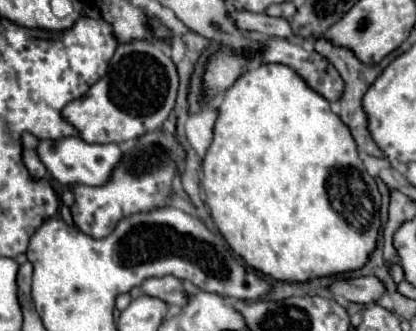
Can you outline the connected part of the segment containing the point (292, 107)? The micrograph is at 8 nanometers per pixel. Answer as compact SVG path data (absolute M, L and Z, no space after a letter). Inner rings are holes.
M263 63L257 69L249 69L243 73L233 87L229 87L217 107L217 121L213 129L213 141L207 149L207 155L203 159L203 189L205 189L205 203L211 209L211 217L225 237L225 241L231 245L231 249L241 255L247 265L253 269L271 275L277 281L309 281L313 277L323 277L323 275L335 275L335 273L345 273L359 269L367 263L371 251L375 249L377 243L377 233L381 227L379 221L379 205L381 205L381 195L377 189L375 179L365 171L363 161L359 159L359 151L355 145L355 139L351 139L351 131L347 131L347 125L331 111L329 101L323 99L317 91L311 91L295 71L287 65L279 63Z

